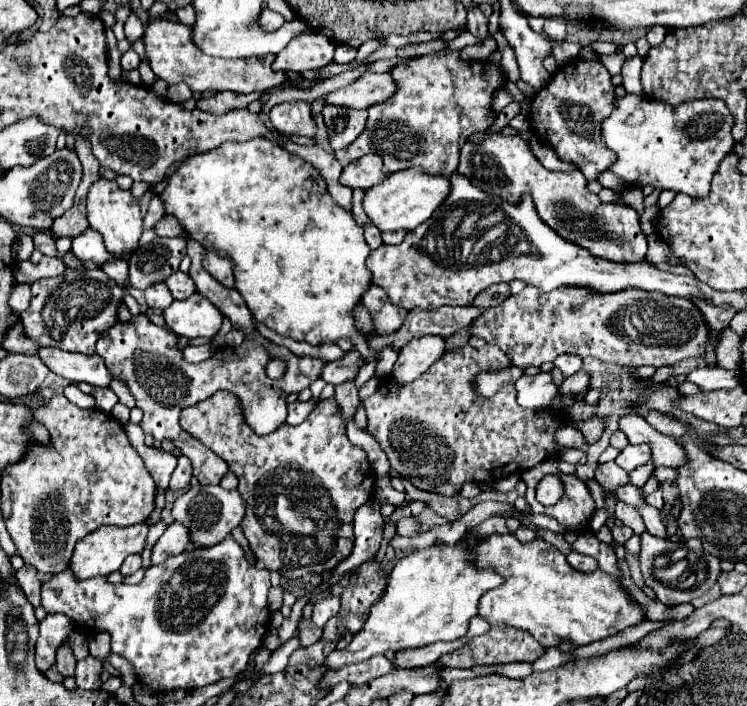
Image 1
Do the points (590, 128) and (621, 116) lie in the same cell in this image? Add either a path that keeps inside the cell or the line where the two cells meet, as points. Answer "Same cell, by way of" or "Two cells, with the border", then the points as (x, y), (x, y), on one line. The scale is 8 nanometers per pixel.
Two cells, with the border (609, 170), (610, 165), (615, 163), (617, 155), (605, 146), (601, 136), (601, 124), (607, 116), (611, 115), (615, 98), (617, 98)

